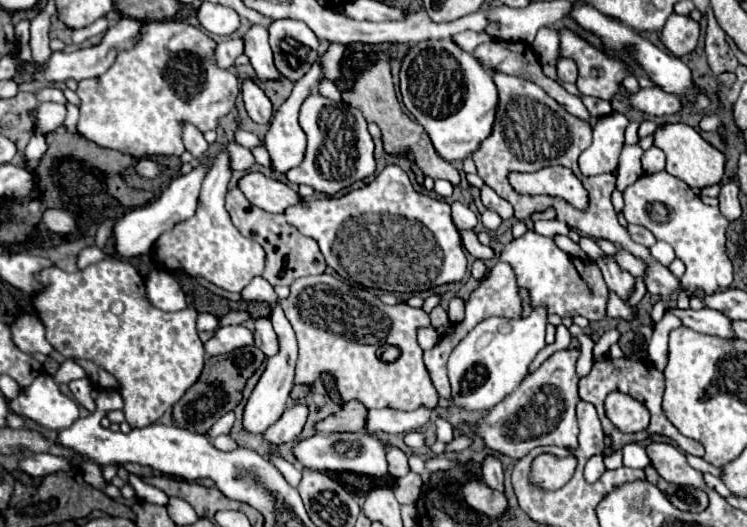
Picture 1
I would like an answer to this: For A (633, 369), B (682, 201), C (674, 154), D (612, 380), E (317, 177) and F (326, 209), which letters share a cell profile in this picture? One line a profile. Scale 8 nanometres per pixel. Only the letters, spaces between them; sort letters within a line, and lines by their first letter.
A D
B
C
E
F

